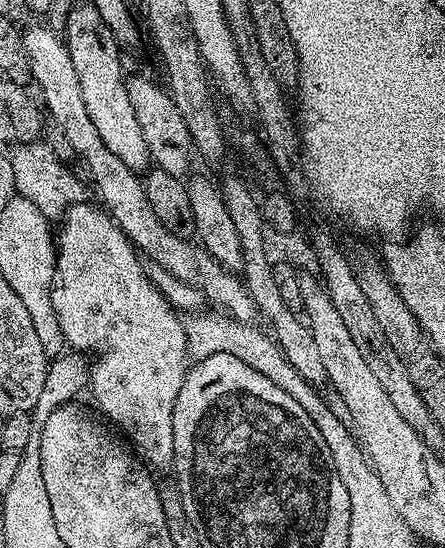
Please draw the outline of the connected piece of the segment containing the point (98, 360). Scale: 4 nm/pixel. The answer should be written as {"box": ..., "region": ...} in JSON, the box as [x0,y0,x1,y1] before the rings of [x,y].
{"box":[51,203,189,470],"region":[[[82,203],[73,205],[62,214],[63,226],[60,229],[58,226],[57,229],[55,274],[53,275],[53,283],[51,284],[51,306],[57,315],[57,323],[63,332],[63,340],[72,350],[78,351],[83,355],[88,355],[87,353],[99,353],[95,357],[95,362],[92,360],[89,365],[89,393],[95,396],[96,403],[94,402],[94,404],[97,406],[98,412],[106,417],[112,425],[122,430],[126,440],[138,450],[142,460],[152,470],[170,470],[175,460],[175,452],[173,451],[173,407],[177,403],[177,391],[181,391],[183,377],[187,374],[189,368],[187,331],[181,317],[179,321],[178,315],[171,310],[170,303],[163,298],[162,291],[147,278],[147,273],[143,270],[144,262],[141,260],[135,246],[131,244],[130,239],[119,230],[119,225],[111,218],[110,213],[104,211],[98,204],[95,204],[96,206],[91,204]]]}

